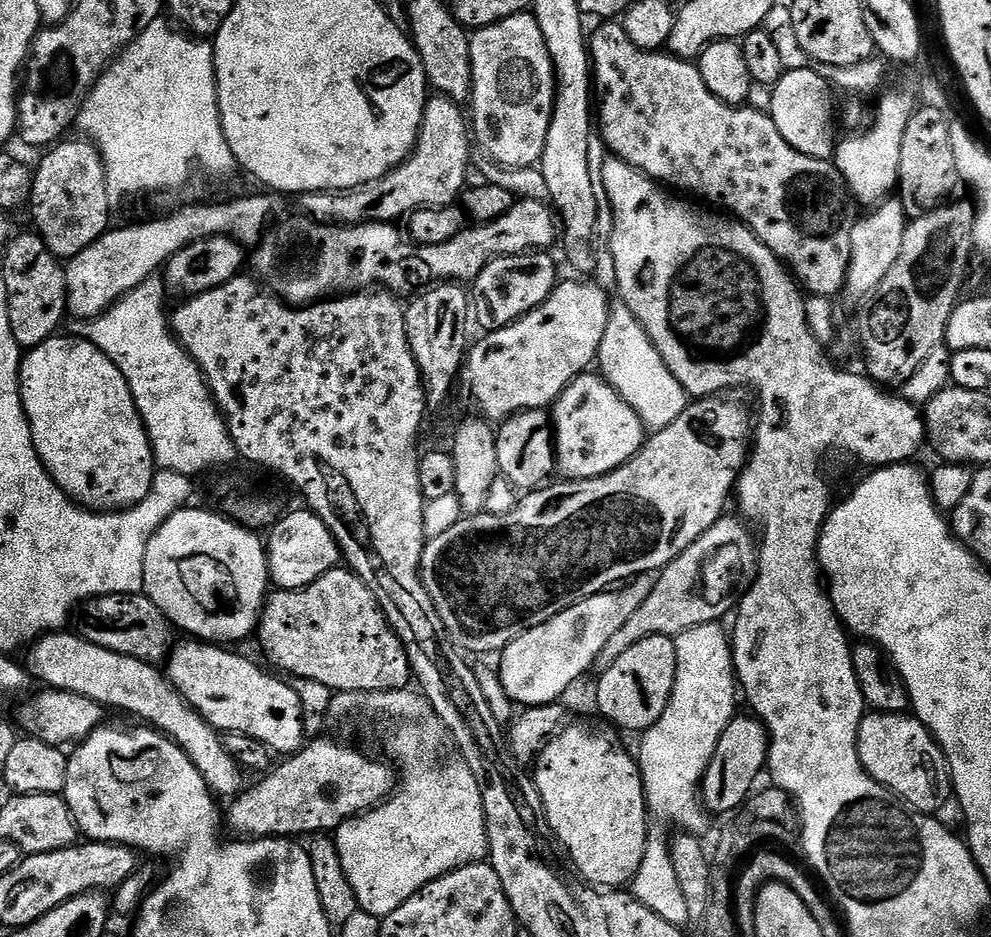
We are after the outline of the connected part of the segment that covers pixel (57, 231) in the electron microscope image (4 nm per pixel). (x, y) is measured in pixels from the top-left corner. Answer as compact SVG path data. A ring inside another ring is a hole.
M79 139L57 143L49 151L53 152L42 157L40 165L35 165L32 178L30 209L36 223L35 231L61 262L73 260L86 250L86 246L109 231L108 211L114 208L114 202L108 197L106 170L100 151L91 140Z

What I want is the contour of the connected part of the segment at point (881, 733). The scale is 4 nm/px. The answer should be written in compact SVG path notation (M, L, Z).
M885 712L865 715L858 730L856 745L864 769L883 788L890 789L893 797L899 798L909 809L936 814L947 800L953 799L948 759L939 742L929 734L928 727L916 719L915 715L895 716Z

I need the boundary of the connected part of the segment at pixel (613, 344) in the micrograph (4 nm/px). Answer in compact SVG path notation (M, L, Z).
M627 306L611 309L606 334L602 334L602 346L598 353L598 372L612 389L642 418L645 429L655 430L670 426L682 410L686 410L690 397L670 374L666 362L662 362L662 354L654 346L654 342L646 334L646 330L633 318Z

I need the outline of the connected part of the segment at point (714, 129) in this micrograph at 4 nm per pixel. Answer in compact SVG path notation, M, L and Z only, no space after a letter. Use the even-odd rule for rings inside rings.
M600 22L595 26L597 28L594 29L593 32L591 29L590 32L588 54L592 57L594 108L598 113L598 136L599 139L600 136L604 139L605 146L612 151L609 153L611 153L615 159L634 166L639 172L644 173L644 175L650 177L651 180L655 180L656 183L661 186L667 186L669 189L681 188L682 191L689 192L689 194L684 193L689 197L701 196L702 199L709 200L712 204L717 204L717 206L720 207L717 209L731 214L735 219L739 220L741 224L747 226L749 230L790 269L793 277L795 277L811 295L836 298L839 292L843 293L848 283L850 234L856 225L858 212L855 212L857 209L850 199L848 183L842 178L842 174L836 168L835 163L833 163L831 159L819 160L818 158L807 157L806 154L802 154L796 150L794 146L790 146L789 142L786 142L786 140L782 138L782 134L779 132L778 127L775 126L771 115L769 115L767 111L763 110L763 112L759 112L758 109L752 108L753 106L724 104L714 94L710 94L706 82L702 82L702 74L695 63L680 60L676 56L665 54L663 51L647 52L638 46L634 46L634 42L630 42L630 38L626 38L626 30L624 29L623 23Z

